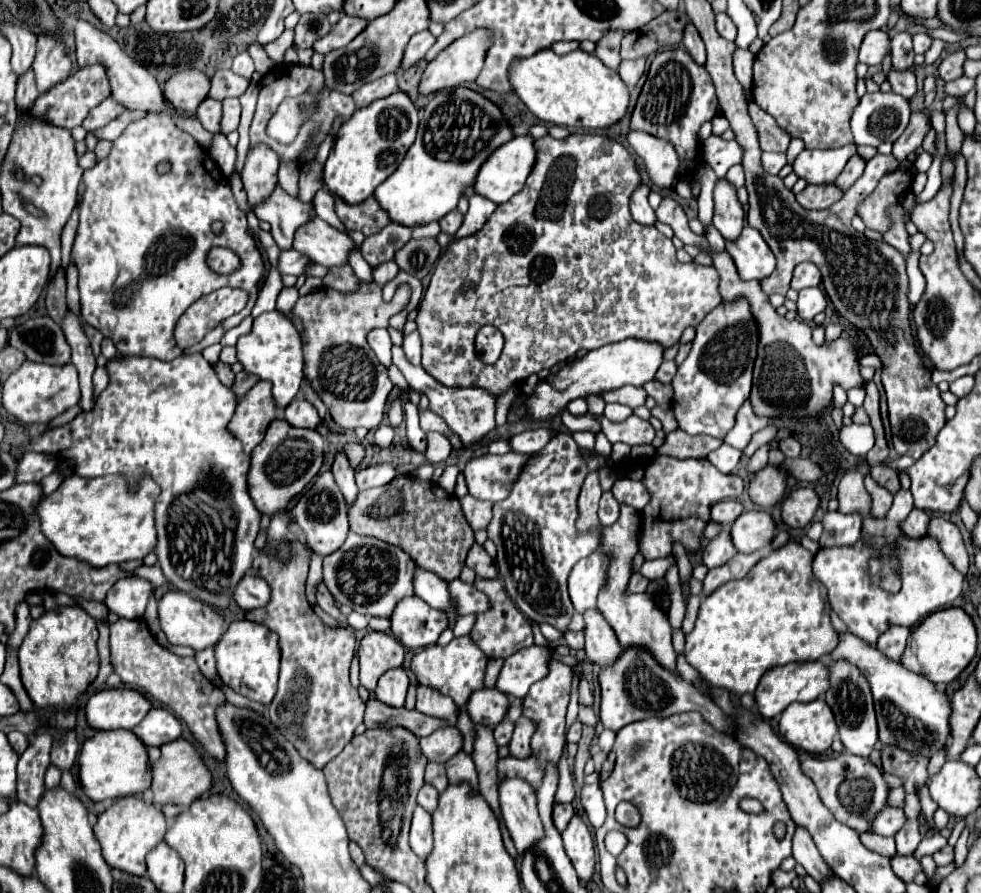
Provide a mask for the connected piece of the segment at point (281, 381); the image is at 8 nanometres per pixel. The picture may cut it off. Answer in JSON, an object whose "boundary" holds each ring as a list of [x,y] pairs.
{"boundary":[[[280,311],[262,313],[254,319],[252,331],[246,337],[238,339],[238,363],[242,363],[242,369],[250,375],[256,375],[260,381],[272,383],[272,395],[278,409],[286,409],[290,401],[296,397],[300,383],[304,379],[302,375],[302,345],[300,345],[300,333],[296,331],[294,323],[286,319]]]}

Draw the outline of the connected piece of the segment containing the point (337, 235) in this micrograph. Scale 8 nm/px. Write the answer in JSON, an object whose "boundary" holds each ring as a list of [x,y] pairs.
{"boundary":[[[320,217],[298,227],[294,235],[294,249],[324,267],[348,263],[348,251],[354,249],[348,233],[330,227]]]}

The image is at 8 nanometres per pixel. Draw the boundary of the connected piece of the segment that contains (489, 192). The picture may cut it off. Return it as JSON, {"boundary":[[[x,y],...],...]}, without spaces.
{"boundary":[[[524,135],[524,137],[514,137],[512,141],[508,141],[506,145],[498,147],[488,161],[482,165],[482,169],[478,171],[478,177],[474,181],[474,191],[494,203],[504,203],[508,201],[514,193],[518,193],[518,189],[522,189],[522,185],[526,183],[526,177],[530,175],[530,169],[534,169],[534,161],[536,161],[536,149],[534,149],[534,137],[532,135]]]}

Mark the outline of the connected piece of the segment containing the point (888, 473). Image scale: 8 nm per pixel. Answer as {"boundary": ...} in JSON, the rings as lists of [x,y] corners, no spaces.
{"boundary":[[[876,463],[872,467],[872,477],[874,481],[878,481],[882,487],[886,487],[890,493],[896,493],[900,489],[900,481],[898,481],[898,475],[892,471],[892,469],[886,469],[886,465],[880,465]]]}

